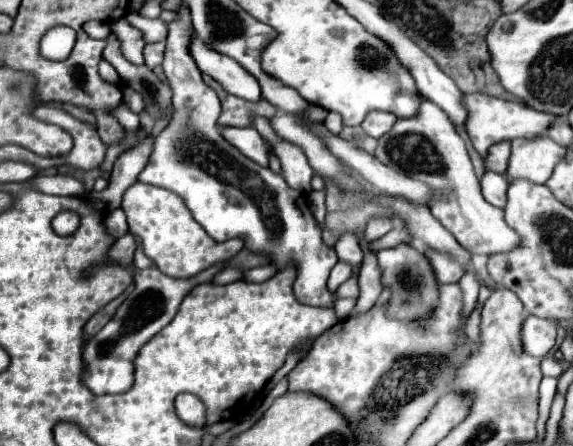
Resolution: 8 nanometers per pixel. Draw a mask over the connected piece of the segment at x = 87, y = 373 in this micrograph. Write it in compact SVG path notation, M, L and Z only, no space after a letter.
M224 264L212 266L204 272L200 272L194 278L188 280L176 280L170 276L164 276L158 268L148 268L148 270L134 270L134 290L132 294L124 300L124 304L116 310L112 320L98 332L94 334L82 348L82 362L84 362L84 372L82 372L82 384L92 392L92 394L122 394L128 392L134 384L134 360L140 348L150 340L154 334L158 334L166 324L172 322L172 318L178 312L178 306L182 298L202 282L208 282Z

